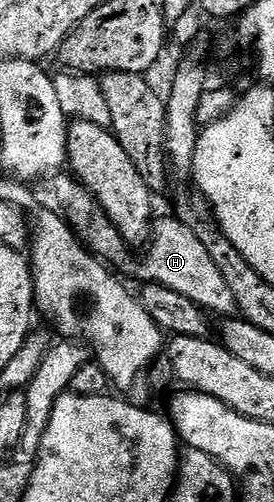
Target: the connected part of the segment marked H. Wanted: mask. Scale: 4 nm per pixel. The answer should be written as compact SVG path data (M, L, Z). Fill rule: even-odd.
M169 216L162 222L161 219L154 221L153 233L145 252L145 259L137 270L141 280L157 282L163 288L172 288L187 296L187 300L195 300L195 304L214 315L217 313L225 314L221 316L233 316L238 313L235 296L231 296L231 288L227 288L223 275L219 273L219 268L215 268L207 248L203 248L199 236L195 236L195 232L191 232L191 228L187 228L187 224L180 222L177 217Z

